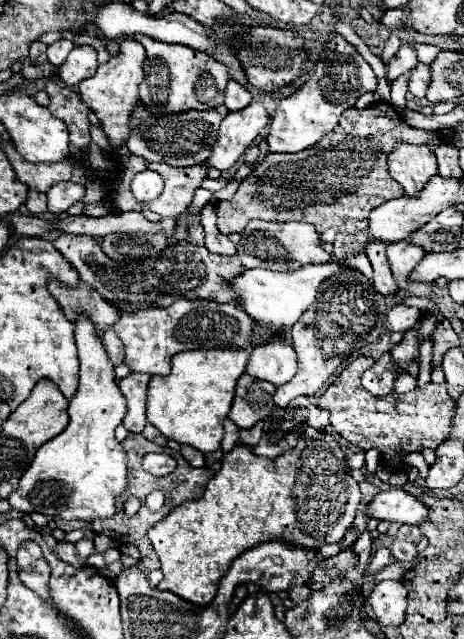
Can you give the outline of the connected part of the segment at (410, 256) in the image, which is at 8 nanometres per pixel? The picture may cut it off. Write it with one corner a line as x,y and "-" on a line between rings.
408,240
394,242
386,246
386,256
394,274
394,280
398,282
400,290
408,290
414,296
428,296
432,298
432,284
416,284
408,280
408,274
414,270
414,266
424,258
424,250
410,244

